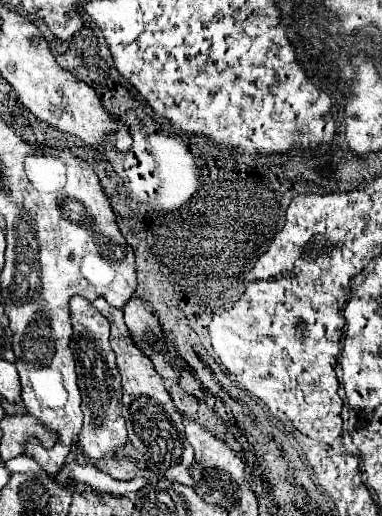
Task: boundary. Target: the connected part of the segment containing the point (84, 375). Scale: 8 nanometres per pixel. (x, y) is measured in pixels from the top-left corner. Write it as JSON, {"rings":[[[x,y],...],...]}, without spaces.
{"rings":[[[73,296],[69,304],[71,304],[73,330],[75,330],[75,336],[77,336],[77,338],[71,338],[71,350],[73,350],[75,362],[77,362],[77,384],[79,384],[81,398],[83,398],[81,410],[85,414],[83,430],[77,436],[77,446],[79,448],[73,450],[73,456],[75,456],[75,462],[79,466],[87,466],[91,462],[85,462],[85,458],[97,460],[97,458],[109,458],[109,454],[121,454],[121,450],[127,444],[127,430],[125,430],[125,418],[121,414],[121,376],[119,376],[117,366],[115,366],[115,354],[109,346],[109,322],[99,310],[95,310],[91,306],[91,302],[87,302],[81,296]]]}

